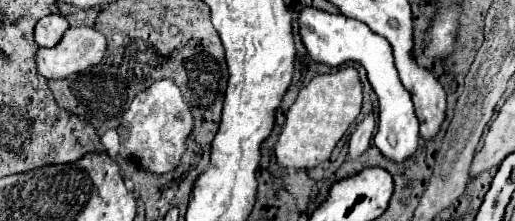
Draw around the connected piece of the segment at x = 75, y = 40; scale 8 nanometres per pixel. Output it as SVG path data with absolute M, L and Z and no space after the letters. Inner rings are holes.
M70 27L56 47L38 49L38 73L46 79L64 79L98 65L104 53L106 37L102 33L92 27Z

